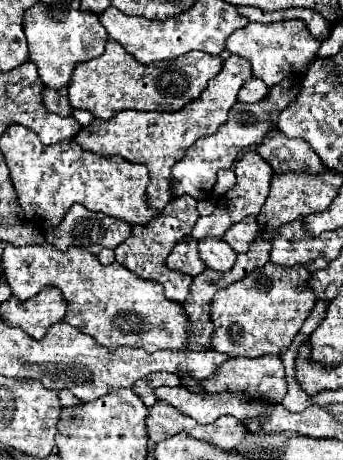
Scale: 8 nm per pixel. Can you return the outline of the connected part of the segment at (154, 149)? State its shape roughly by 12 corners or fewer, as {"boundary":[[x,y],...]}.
{"boundary":[[231,55],[181,111],[119,111],[77,143],[151,173],[147,201],[173,199],[171,169],[215,133],[251,67]]}

